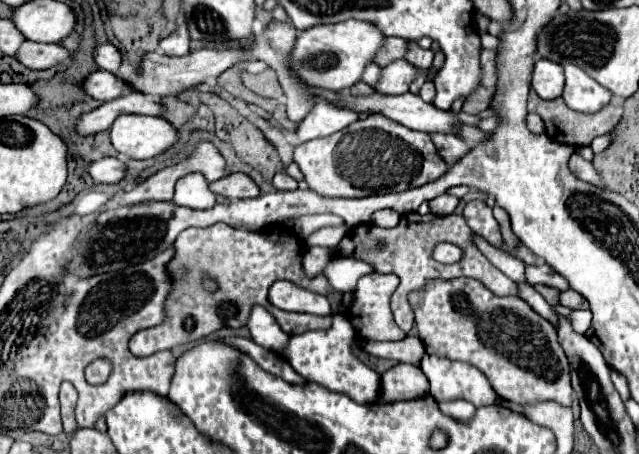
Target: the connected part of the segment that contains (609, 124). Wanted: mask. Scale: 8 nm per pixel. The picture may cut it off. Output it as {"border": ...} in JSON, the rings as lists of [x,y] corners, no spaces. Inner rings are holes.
{"border":[[[530,91],[530,97],[528,97],[528,111],[530,113],[538,113],[542,119],[544,119],[544,125],[546,125],[546,135],[554,141],[562,141],[562,143],[568,143],[568,145],[574,145],[574,147],[580,147],[580,145],[590,145],[594,137],[598,135],[606,135],[610,133],[622,119],[622,105],[612,105],[608,103],[604,109],[596,111],[596,113],[578,113],[578,111],[572,111],[562,97],[558,99],[552,99],[552,101],[544,101],[540,99],[534,91]]]}

